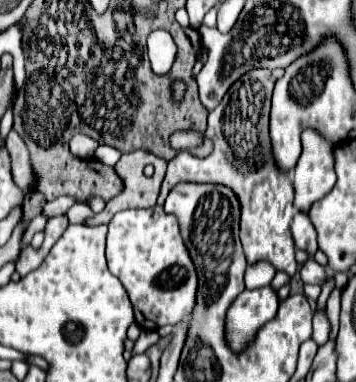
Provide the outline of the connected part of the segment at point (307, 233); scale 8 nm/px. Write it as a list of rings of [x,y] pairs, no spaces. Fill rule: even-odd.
[[[295,212],[291,232],[293,232],[293,240],[295,240],[297,248],[307,250],[309,256],[313,256],[317,252],[317,234],[315,234],[315,228],[313,228],[307,212]]]

